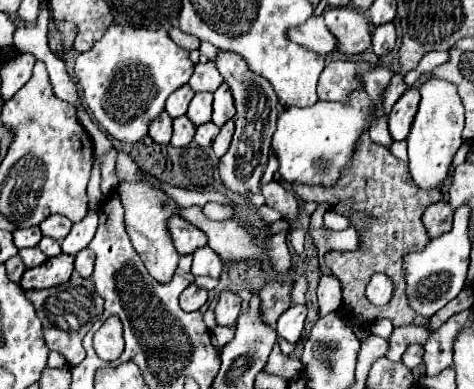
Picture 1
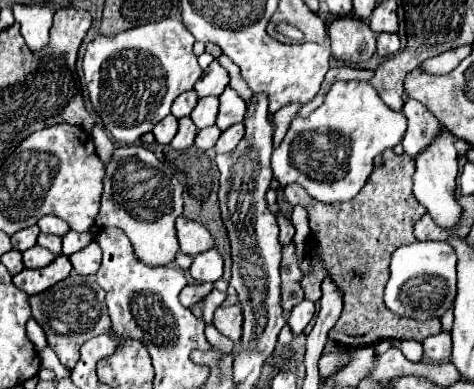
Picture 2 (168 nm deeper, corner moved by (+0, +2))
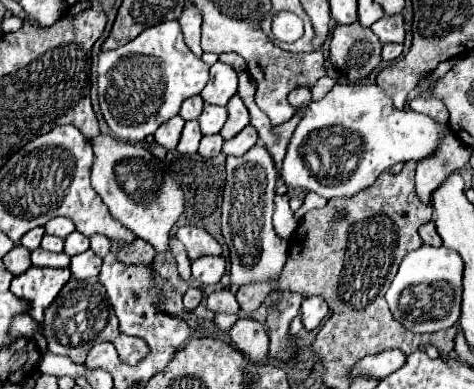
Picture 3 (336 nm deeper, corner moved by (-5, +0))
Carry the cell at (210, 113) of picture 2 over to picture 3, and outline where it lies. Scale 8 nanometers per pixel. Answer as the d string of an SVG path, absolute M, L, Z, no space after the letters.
M205 104L201 116L199 116L199 124L201 124L201 132L203 134L217 134L223 124L227 120L227 110L223 106L211 106Z

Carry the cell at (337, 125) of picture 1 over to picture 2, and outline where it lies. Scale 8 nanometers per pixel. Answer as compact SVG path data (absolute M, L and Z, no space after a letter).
M336 82L322 106L318 106L308 118L296 116L292 120L284 140L272 154L274 178L280 186L296 182L312 198L326 204L352 200L374 170L374 156L400 144L406 134L406 124L404 112L390 110L370 82Z

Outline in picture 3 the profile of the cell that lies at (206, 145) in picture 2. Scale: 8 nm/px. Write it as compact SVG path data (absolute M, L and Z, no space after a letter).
M213 134L213 136L203 136L201 138L201 144L199 144L199 154L209 158L209 156L217 156L221 152L221 146L223 146L223 138L219 134Z

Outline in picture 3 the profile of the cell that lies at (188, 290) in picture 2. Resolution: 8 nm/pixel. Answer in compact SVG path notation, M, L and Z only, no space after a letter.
M189 288L183 296L183 304L187 310L193 310L201 302L201 298L203 298L203 292L199 288Z

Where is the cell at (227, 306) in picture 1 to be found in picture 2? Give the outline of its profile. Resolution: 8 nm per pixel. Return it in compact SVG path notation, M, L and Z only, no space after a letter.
M220 306L214 312L214 326L220 334L224 334L226 338L230 338L232 342L238 342L242 338L242 308L236 306Z

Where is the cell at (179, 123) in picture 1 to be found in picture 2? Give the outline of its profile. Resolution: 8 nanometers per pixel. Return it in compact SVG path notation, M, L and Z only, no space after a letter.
M180 118L178 120L178 134L170 142L170 146L174 150L184 150L184 148L192 146L194 138L196 138L196 132L198 132L198 128L194 126L194 122L190 118Z

